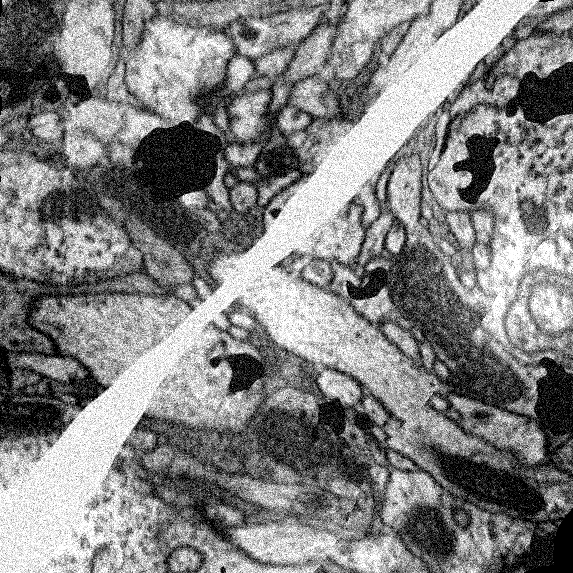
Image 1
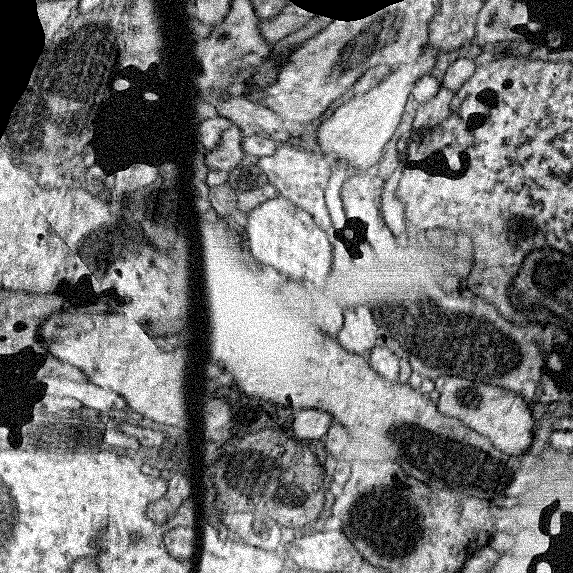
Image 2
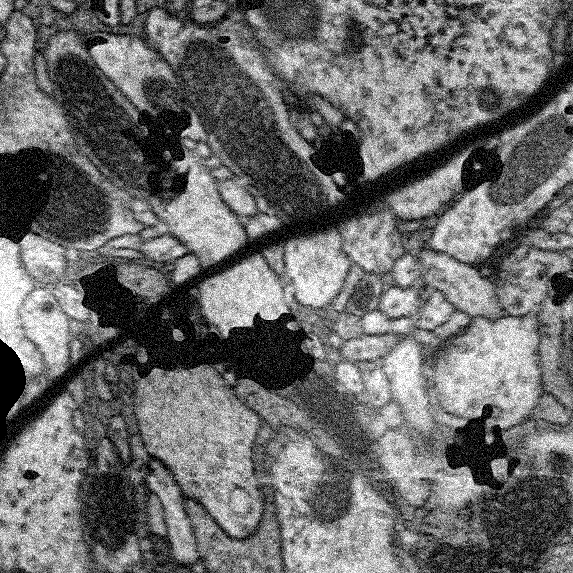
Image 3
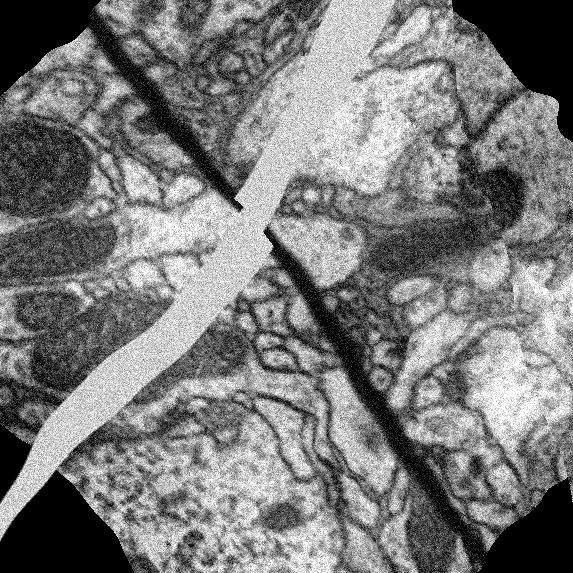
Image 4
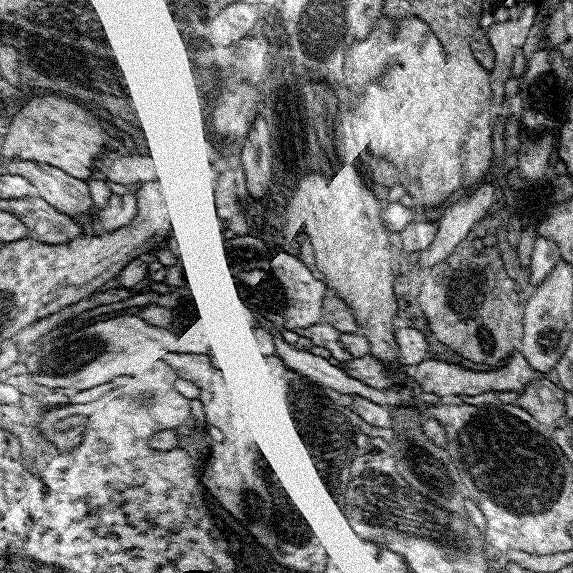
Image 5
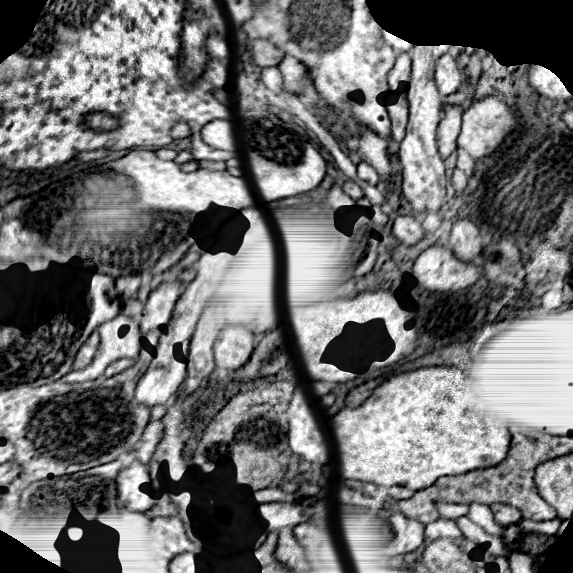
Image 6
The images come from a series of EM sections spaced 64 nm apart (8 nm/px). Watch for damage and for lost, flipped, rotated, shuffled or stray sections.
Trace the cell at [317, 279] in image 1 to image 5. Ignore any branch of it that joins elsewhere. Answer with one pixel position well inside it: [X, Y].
[340, 314]

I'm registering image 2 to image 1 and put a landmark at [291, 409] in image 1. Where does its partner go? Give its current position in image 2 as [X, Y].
[263, 453]

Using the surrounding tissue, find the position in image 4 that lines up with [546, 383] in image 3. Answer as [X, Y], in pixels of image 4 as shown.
[561, 431]

